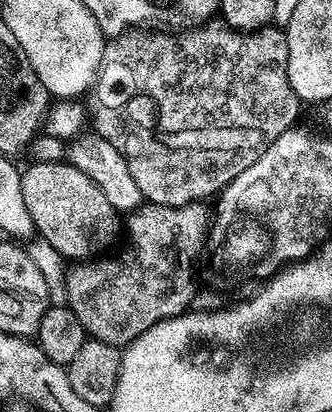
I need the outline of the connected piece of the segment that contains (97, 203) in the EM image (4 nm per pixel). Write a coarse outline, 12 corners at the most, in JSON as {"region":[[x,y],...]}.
{"region":[[64,160],[21,174],[36,236],[88,258],[117,210]]}

